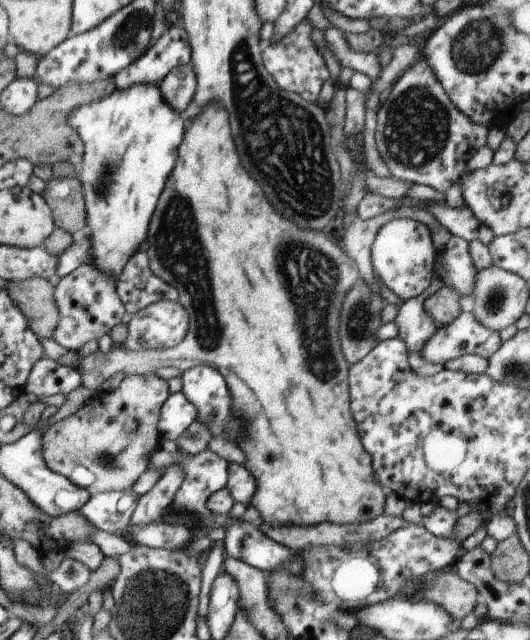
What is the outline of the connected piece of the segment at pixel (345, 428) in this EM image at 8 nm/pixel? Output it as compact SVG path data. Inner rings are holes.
M220 104L209 105L195 121L187 122L187 133L185 133L185 139L183 139L181 149L179 149L177 167L173 169L171 177L167 179L167 185L165 185L165 189L163 189L163 193L159 197L159 205L157 205L148 226L146 241L150 245L148 261L151 272L165 283L171 283L179 291L179 303L185 307L185 311L189 315L188 331L183 341L175 348L145 348L137 351L127 349L124 345L113 345L111 352L107 356L103 356L100 351L97 351L87 357L81 357L77 350L64 349L53 338L43 339L41 341L44 345L45 357L53 359L56 363L76 368L80 372L82 385L95 392L98 392L101 385L117 372L127 373L127 376L151 374L157 372L157 369L165 367L174 367L185 372L202 364L211 365L217 371L221 371L221 375L225 377L225 383L227 383L229 393L231 393L232 415L237 422L241 421L245 425L245 429L240 429L240 436L236 441L236 445L245 454L244 467L248 473L251 473L256 484L256 493L250 500L249 506L254 507L259 512L261 516L259 521L262 521L263 524L277 527L277 525L289 525L289 523L291 525L317 525L317 523L323 523L323 521L335 523L335 521L351 521L351 519L357 521L357 519L361 519L361 521L365 522L365 519L376 519L384 514L390 490L383 488L376 479L376 474L372 467L372 458L363 447L360 434L357 433L357 423L353 421L353 415L351 415L351 409L349 409L350 386L348 378L350 366L343 356L338 337L341 303L345 300L348 290L361 279L360 271L355 261L346 255L346 251L340 249L339 245L335 245L331 239L327 239L321 230L299 229L299 227L291 225L285 217L281 217L269 205L269 201L265 199L263 189L241 167L237 151L235 151L235 143L231 139L229 125L228 113L220 107Z

